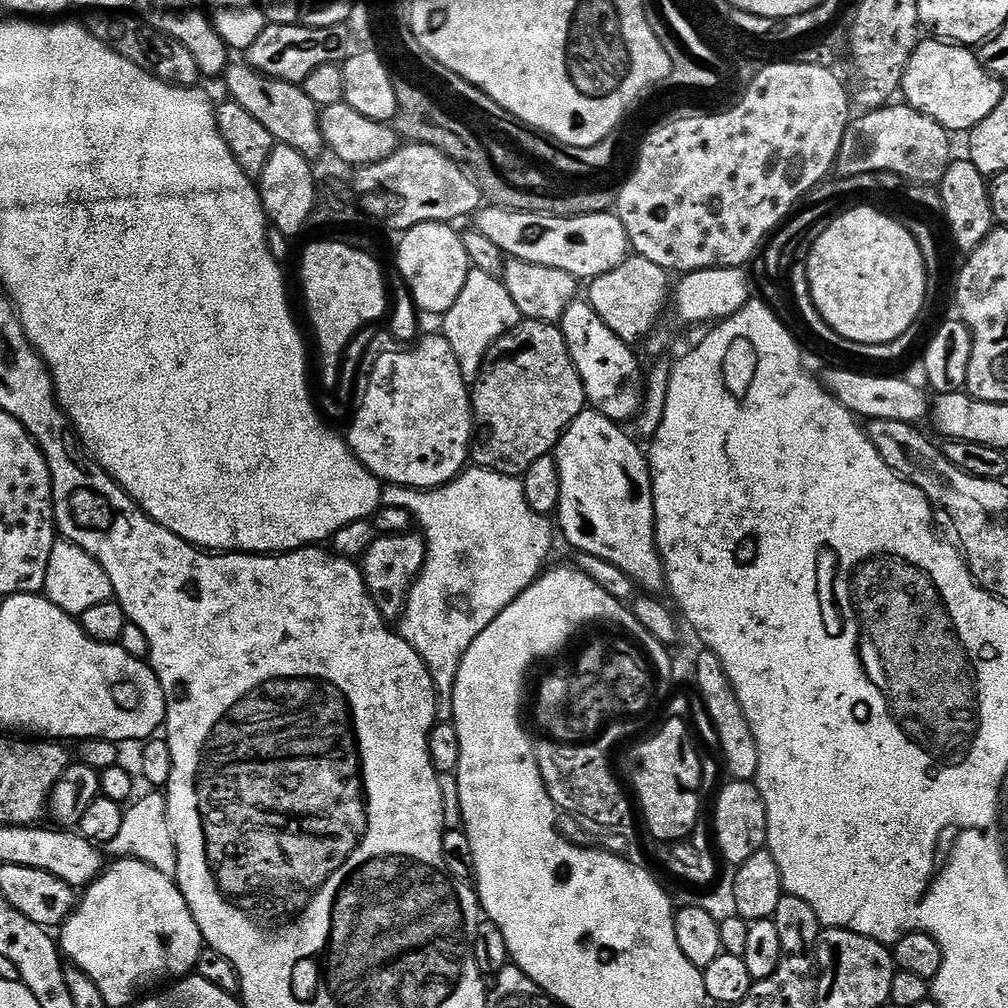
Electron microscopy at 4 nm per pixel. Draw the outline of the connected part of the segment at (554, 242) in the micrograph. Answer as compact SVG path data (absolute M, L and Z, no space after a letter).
M484 206L475 213L475 231L486 234L502 250L505 257L530 262L534 266L550 266L554 270L566 270L566 274L580 282L591 282L597 276L614 270L630 255L626 226L622 226L619 215L612 212L590 214L589 216L547 216L541 212L513 212L511 208Z

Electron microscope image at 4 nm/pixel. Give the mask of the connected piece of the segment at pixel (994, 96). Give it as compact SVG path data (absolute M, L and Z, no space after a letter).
M935 38L921 39L906 66L902 85L902 96L908 107L926 114L934 122L941 124L949 134L971 132L974 126L978 126L978 122L982 122L982 118L992 113L994 106L998 106L998 102L1002 102L1005 94L1005 85L997 76L992 76L981 66L976 52L971 47Z

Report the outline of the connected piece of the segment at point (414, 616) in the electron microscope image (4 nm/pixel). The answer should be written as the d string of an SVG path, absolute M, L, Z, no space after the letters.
M475 466L465 467L460 475L441 488L407 488L385 483L380 490L380 503L386 508L406 510L417 525L420 523L418 528L428 549L420 575L408 592L404 613L398 621L398 635L428 667L437 697L444 702L451 701L460 660L474 638L478 638L478 634L482 634L482 630L486 630L486 626L490 626L490 622L494 622L494 618L498 618L498 614L541 575L540 563L552 552L553 521L547 515L530 510L523 479Z

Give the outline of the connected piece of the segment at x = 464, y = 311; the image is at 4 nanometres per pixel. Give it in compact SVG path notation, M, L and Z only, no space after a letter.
M477 268L469 271L466 286L462 286L462 294L458 294L454 306L450 306L450 310L442 317L442 335L450 342L454 358L458 358L458 366L465 381L475 381L486 363L492 343L505 336L511 328L517 328L521 319L518 306L514 306L514 298L510 298L501 277L485 274Z

